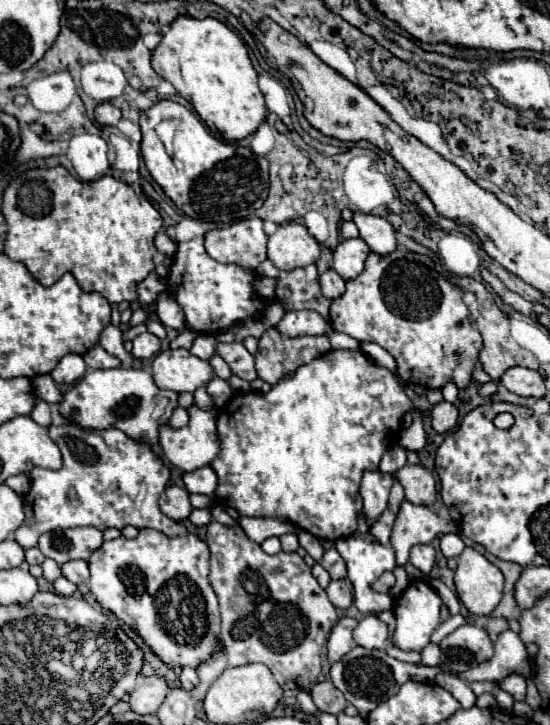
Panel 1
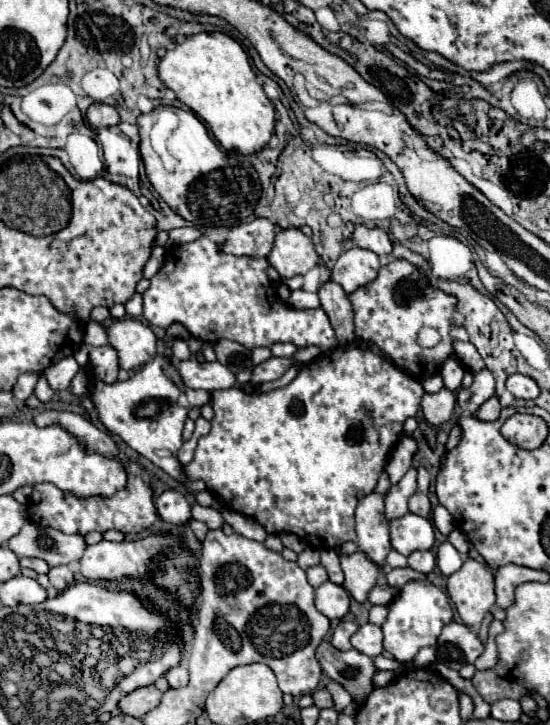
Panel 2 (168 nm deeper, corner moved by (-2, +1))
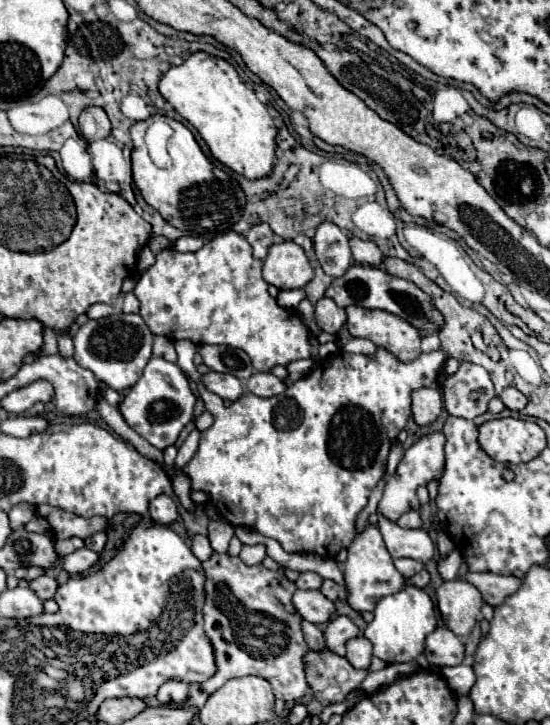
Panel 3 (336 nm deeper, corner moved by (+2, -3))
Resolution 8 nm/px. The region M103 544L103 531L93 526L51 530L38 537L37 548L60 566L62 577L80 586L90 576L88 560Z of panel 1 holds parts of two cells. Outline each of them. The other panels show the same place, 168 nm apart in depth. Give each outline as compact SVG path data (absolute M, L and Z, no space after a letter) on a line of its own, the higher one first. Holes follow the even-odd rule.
M93 526L69 528L66 530L51 530L38 537L37 548L45 558L51 558L57 564L62 565L69 560L88 561L92 552L100 548L103 544L103 531L97 530Z
M69 560L59 566L62 577L67 578L68 581L80 586L87 583L90 576L88 571L88 561L84 560Z

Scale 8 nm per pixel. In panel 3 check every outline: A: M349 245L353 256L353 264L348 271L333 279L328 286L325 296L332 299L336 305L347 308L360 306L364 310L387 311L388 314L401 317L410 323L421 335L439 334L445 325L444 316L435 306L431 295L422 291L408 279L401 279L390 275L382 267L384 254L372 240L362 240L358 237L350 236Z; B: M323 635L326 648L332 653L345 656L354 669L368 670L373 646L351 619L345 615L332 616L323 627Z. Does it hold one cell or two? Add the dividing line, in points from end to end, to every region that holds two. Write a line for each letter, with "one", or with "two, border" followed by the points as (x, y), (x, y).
A: two, border (354, 263), (368, 265), (381, 266)
B: two, border (361, 633), (346, 642), (345, 655)

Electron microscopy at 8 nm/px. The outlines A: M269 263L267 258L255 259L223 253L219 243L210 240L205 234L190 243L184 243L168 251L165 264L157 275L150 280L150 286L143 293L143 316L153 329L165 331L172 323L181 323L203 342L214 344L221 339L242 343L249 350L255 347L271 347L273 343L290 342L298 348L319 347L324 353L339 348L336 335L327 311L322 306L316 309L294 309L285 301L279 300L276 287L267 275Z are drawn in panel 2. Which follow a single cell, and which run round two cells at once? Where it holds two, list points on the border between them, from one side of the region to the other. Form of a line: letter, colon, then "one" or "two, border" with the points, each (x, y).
A: one

